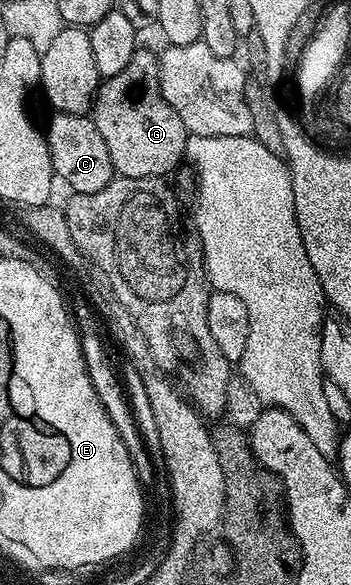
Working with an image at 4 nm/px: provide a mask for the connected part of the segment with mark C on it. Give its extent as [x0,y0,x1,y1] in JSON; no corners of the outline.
[46,114,114,194]

